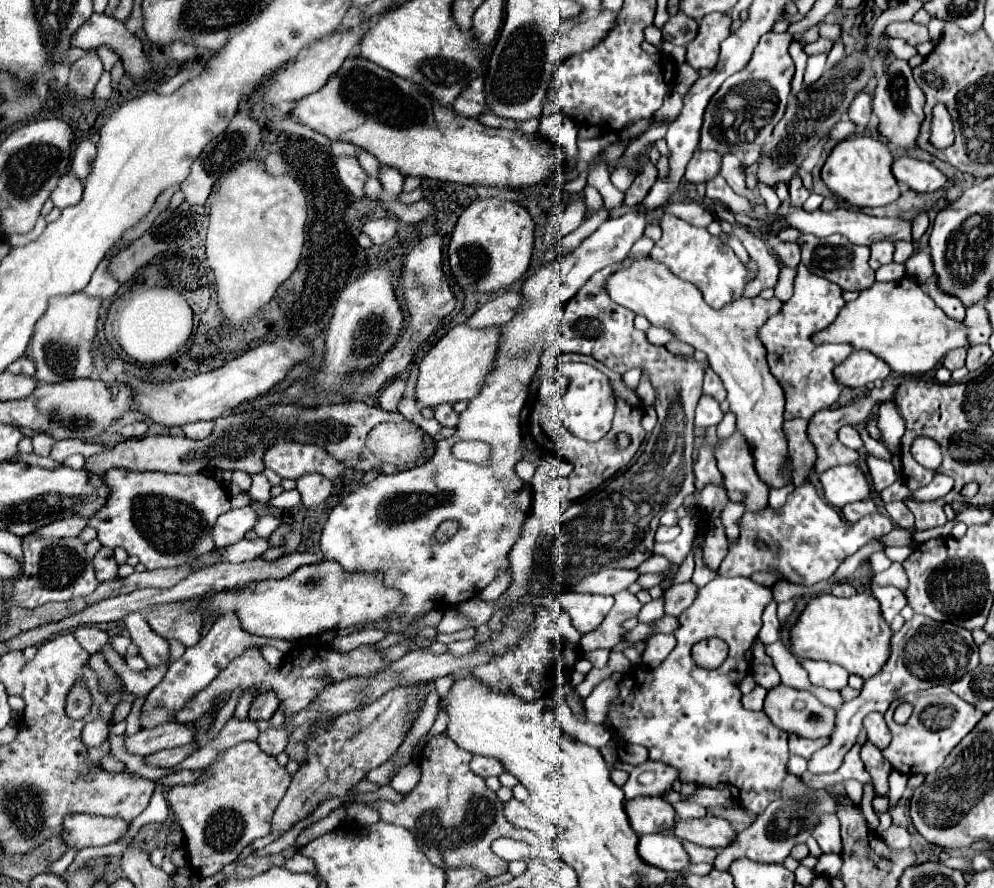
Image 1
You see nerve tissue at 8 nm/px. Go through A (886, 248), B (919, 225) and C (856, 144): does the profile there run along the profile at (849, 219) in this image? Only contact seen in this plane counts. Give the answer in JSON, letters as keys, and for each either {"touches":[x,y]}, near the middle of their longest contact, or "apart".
{"A":{"touches":[882,240]},"B":{"touches":[911,231]},"C":{"touches":[851,206]}}

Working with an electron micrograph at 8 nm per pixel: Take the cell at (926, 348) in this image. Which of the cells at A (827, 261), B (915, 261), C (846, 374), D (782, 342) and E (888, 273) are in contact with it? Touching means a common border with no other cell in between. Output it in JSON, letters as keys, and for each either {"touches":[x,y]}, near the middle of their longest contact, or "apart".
{"A":{"touches":[868,288]},"B":{"touches":[914,280]},"C":{"touches":[875,356]},"D":{"touches":[827,327]},"E":{"touches":[891,281]}}

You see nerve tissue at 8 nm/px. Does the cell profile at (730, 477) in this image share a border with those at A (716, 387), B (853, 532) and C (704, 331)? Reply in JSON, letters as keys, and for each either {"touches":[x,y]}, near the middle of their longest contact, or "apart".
{"A":"apart","B":{"touches":[757,511]},"C":{"touches":[753,458]}}

